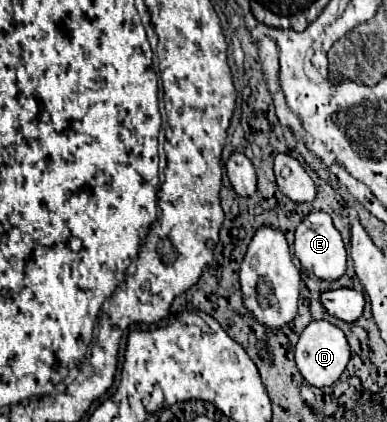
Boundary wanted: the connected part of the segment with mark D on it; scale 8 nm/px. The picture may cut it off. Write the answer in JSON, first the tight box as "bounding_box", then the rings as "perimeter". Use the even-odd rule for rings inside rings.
{"bounding_box":[294,321,350,387],"perimeter":[[[312,321],[300,333],[294,353],[296,353],[296,367],[298,367],[300,375],[304,377],[306,383],[310,383],[314,387],[332,385],[342,375],[342,371],[346,369],[348,359],[350,359],[350,347],[348,347],[344,333],[328,321]]]}

